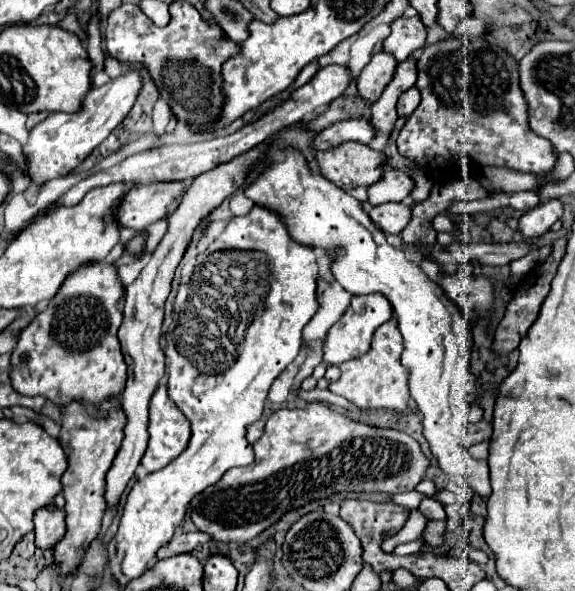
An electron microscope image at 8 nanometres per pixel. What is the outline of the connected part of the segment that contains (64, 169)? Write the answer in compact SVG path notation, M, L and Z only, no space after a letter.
M128 72L120 78L110 80L104 86L92 88L84 96L84 102L78 112L72 112L72 114L54 112L44 122L34 126L30 130L28 142L22 146L22 150L26 154L26 166L28 166L26 172L32 180L32 184L40 188L48 180L68 176L78 164L82 164L88 158L88 154L98 144L102 144L118 124L122 124L122 120L126 118L126 114L130 112L130 108L136 102L140 86L142 86L140 74Z

